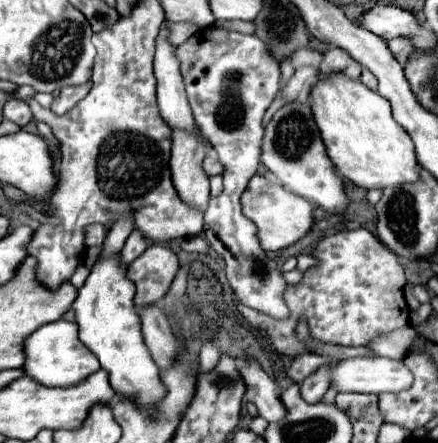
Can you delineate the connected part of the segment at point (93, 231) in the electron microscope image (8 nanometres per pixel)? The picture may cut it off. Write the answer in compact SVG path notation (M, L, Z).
M89 225L85 229L85 245L87 247L93 247L93 245L101 245L103 239L105 239L107 231L103 225Z

